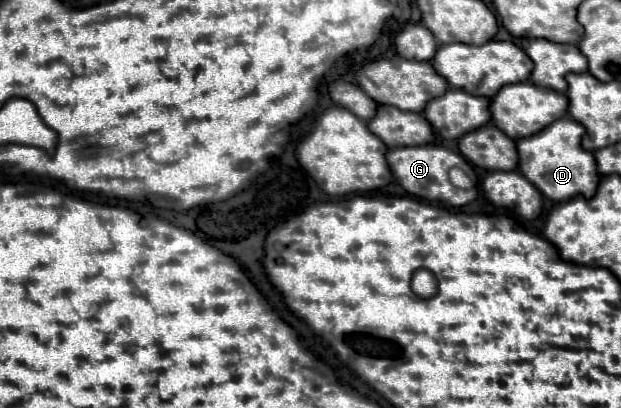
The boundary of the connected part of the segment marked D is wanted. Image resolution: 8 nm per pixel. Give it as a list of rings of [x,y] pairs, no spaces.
[[[563,117],[535,133],[533,137],[525,137],[517,141],[519,151],[519,171],[549,199],[553,201],[569,201],[577,195],[593,197],[599,185],[599,171],[593,151],[581,147],[581,139],[585,135],[583,125],[577,121]]]

